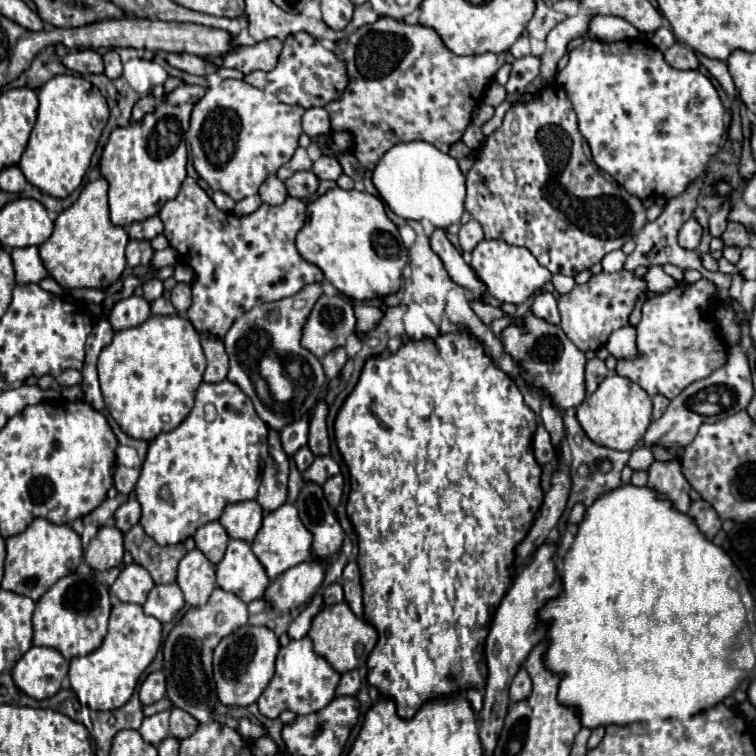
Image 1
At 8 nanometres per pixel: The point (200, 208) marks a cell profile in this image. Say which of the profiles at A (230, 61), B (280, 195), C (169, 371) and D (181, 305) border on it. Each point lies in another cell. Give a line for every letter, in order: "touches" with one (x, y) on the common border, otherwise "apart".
A: apart
B: touches (276, 205)
C: touches (192, 324)
D: touches (191, 301)

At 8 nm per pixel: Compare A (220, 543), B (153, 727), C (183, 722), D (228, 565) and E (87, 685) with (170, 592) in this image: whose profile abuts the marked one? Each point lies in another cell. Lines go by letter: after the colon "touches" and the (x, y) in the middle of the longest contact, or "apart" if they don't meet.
A: apart
B: apart
C: apart
D: apart
E: touches (150, 615)

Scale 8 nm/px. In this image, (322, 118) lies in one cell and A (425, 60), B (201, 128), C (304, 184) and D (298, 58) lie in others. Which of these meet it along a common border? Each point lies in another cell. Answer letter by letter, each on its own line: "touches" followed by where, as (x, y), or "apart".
A: touches (329, 116)
B: touches (300, 121)
C: apart
D: touches (314, 107)

